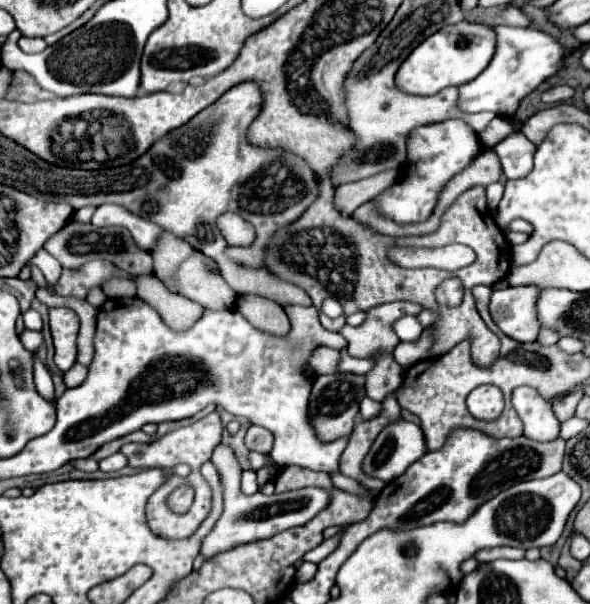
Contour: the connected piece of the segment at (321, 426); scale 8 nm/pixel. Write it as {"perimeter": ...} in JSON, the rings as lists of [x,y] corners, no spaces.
{"perimeter":[[[330,374],[318,376],[314,380],[312,396],[310,396],[310,418],[316,428],[316,434],[322,440],[336,440],[340,436],[350,436],[356,424],[356,414],[360,410],[360,402],[366,396],[364,392],[364,376],[358,374]]]}

